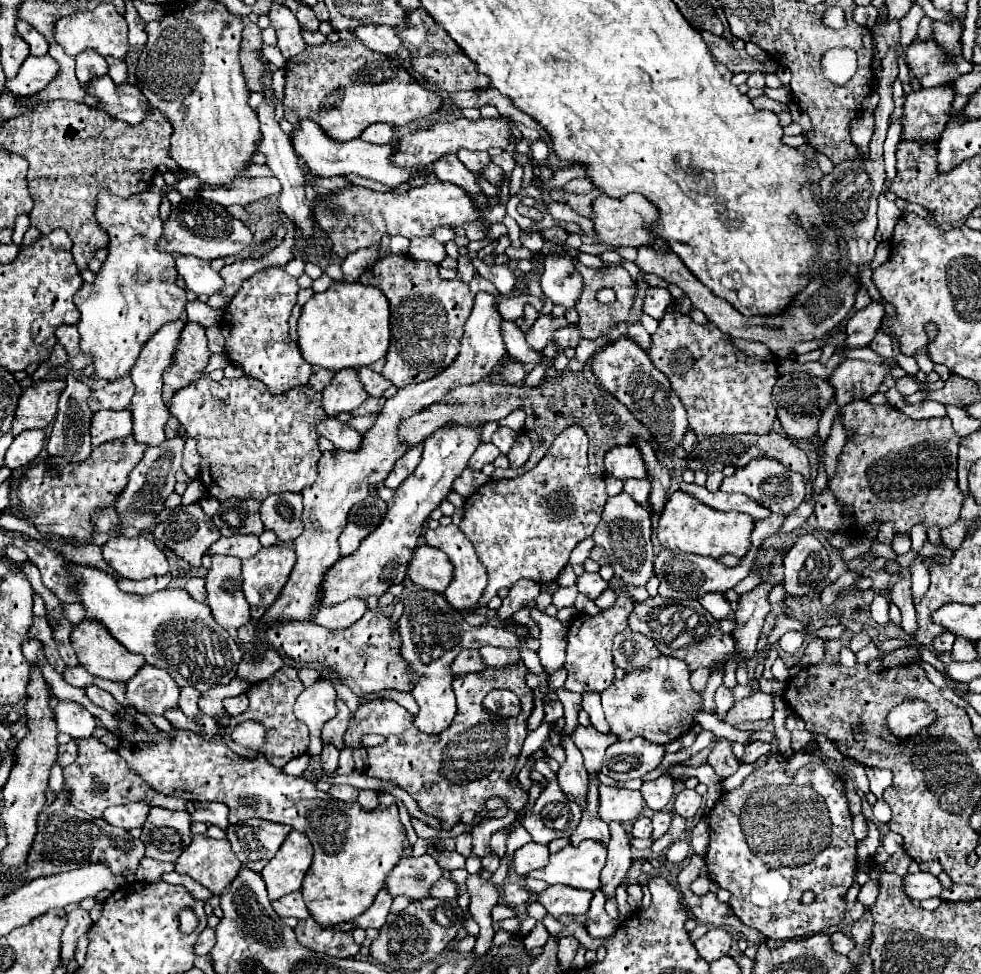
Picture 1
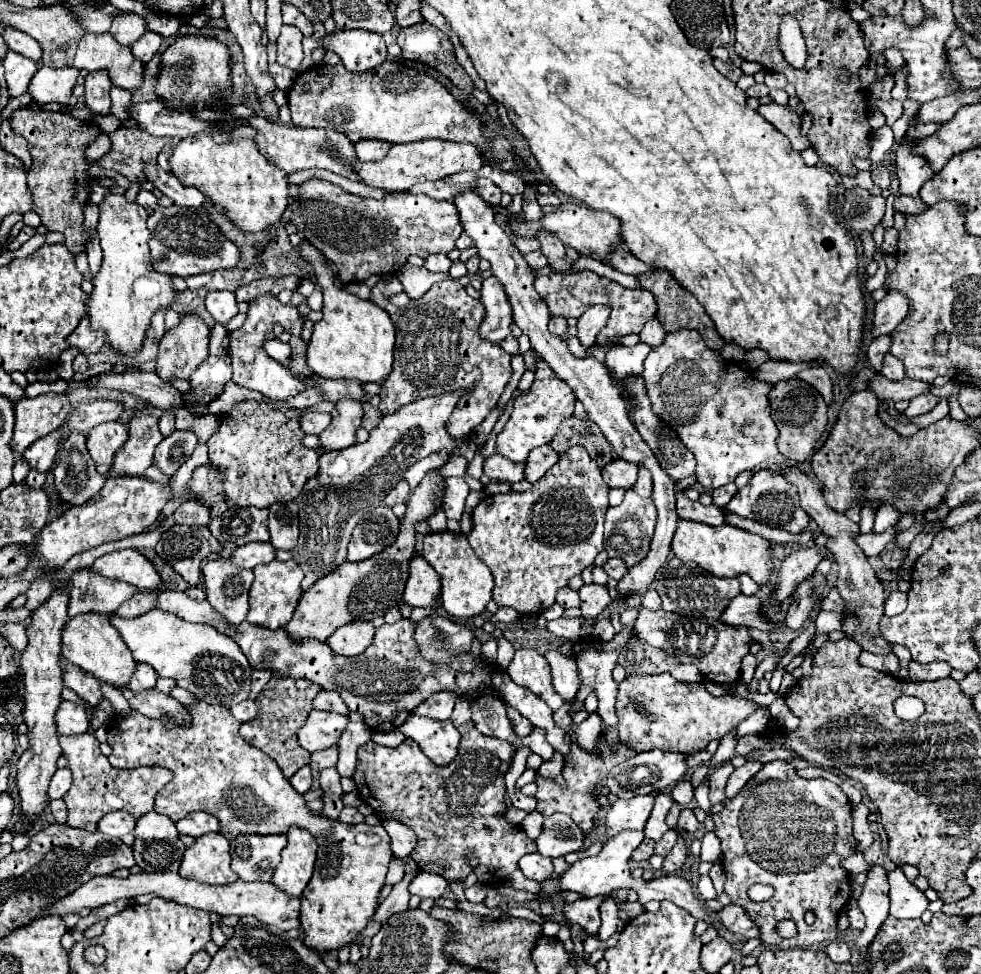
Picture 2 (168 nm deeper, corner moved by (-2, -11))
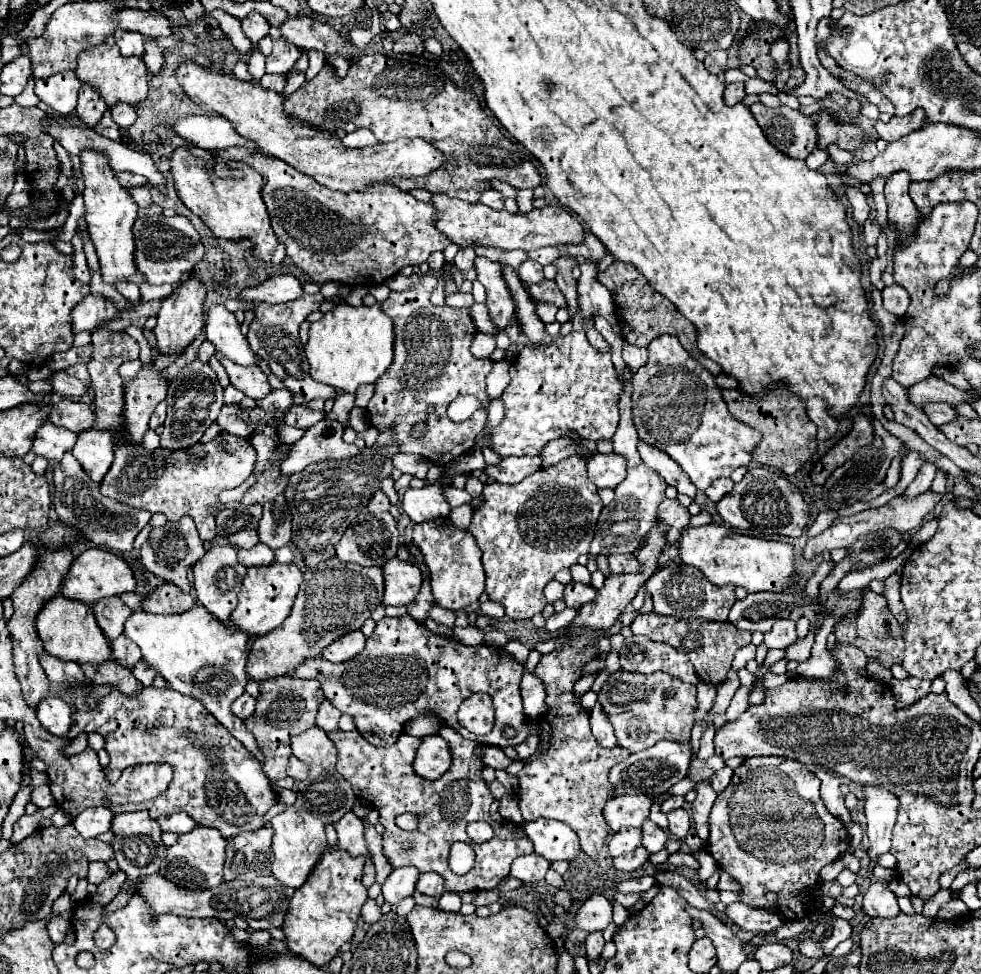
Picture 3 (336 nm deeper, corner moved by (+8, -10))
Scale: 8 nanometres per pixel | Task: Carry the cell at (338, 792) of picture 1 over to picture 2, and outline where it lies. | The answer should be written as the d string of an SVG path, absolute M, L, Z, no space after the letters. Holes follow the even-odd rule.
M345 806L339 814L339 820L345 822L345 824L357 824L357 822L363 822L363 814L357 810L357 808L349 808Z

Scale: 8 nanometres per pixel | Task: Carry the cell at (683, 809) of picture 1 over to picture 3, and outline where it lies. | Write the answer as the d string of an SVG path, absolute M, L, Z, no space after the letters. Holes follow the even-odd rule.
M675 809L671 813L667 813L667 819L669 819L669 831L679 837L679 839L685 839L687 831L691 829L691 821L689 821L689 813L685 809Z

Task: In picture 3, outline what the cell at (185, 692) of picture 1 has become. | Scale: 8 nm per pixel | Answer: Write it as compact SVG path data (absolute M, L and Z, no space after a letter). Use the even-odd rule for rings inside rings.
M141 659L141 663L137 663L137 667L133 667L133 675L143 687L149 687L157 673L153 673L153 667L145 667L145 661Z

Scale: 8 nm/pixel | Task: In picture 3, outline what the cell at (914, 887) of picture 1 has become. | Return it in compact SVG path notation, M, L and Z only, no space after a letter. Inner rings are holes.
M871 883L863 895L863 913L867 917L895 917L899 913L897 897L889 891L887 883Z

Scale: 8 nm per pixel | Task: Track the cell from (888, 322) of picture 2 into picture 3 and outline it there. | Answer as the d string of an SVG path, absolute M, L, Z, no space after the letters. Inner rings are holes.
M891 285L883 289L883 307L893 313L903 317L907 307L909 307L909 295L901 285Z

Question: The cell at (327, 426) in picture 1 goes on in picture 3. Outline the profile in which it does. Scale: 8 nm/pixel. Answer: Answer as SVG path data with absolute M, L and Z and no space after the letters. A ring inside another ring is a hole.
M291 405L287 411L285 411L285 417L283 421L287 425L293 425L293 427L299 427L299 429L307 429L311 425L315 425L317 421L321 421L325 415L325 411L315 411L315 409L309 409L305 405Z

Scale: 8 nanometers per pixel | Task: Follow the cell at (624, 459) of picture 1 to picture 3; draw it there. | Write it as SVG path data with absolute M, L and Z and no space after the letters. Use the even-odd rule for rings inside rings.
M595 453L587 459L587 471L589 471L589 479L597 487L615 489L627 475L625 457L621 457L617 453L609 453L609 455Z

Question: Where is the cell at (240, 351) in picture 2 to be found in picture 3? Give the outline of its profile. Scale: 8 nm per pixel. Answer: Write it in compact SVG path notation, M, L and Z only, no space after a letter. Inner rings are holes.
M217 351L215 357L225 367L227 375L231 379L231 385L237 387L239 391L243 391L247 397L263 399L271 391L269 379L267 379L267 375L259 367L241 367L241 365L229 361L227 357L223 357L219 351Z

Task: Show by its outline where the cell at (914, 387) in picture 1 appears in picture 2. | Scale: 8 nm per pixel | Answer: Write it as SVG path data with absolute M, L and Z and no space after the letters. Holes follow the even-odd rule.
M927 392L927 394L923 394L923 396L915 396L915 400L909 402L909 408L907 408L903 414L909 416L909 418L915 418L915 416L919 416L919 414L929 412L937 402L939 402L939 398L933 396L931 392Z

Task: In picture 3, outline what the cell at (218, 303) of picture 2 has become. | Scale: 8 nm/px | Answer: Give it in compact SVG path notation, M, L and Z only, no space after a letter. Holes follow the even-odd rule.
M215 305L209 309L205 335L215 345L215 349L233 363L243 367L257 365L257 355L251 351L247 339L243 337L241 325L237 323L235 315L223 305Z

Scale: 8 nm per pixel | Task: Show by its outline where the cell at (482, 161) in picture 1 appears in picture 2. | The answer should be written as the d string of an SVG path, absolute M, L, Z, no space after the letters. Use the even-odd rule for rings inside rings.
M475 178L475 182L477 182L477 188L475 188L475 192L485 200L485 202L489 202L491 206L499 206L499 202L501 202L501 190L499 190L499 186L495 186L491 180L487 180L487 178Z

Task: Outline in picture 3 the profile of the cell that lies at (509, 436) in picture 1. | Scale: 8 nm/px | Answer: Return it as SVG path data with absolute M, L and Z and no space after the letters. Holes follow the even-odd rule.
M571 331L569 335L555 335L549 343L527 345L519 351L509 367L511 381L503 391L501 399L505 403L505 419L495 429L491 437L491 449L501 457L509 455L539 455L545 443L567 435L569 431L577 433L583 439L599 441L613 439L619 425L619 395L621 381L613 369L611 353L601 353L593 349L585 337L585 331Z

